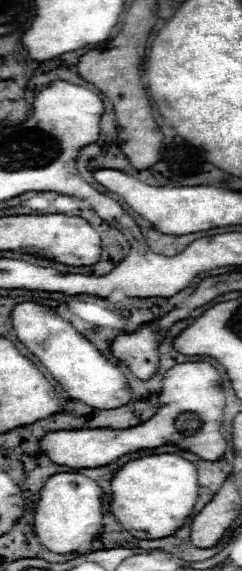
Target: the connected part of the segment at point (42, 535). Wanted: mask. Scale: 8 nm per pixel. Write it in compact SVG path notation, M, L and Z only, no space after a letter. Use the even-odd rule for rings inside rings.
M62 472L46 480L40 490L40 500L34 512L34 530L38 540L52 552L70 554L78 552L84 544L92 542L102 530L102 490L100 486L80 472Z

